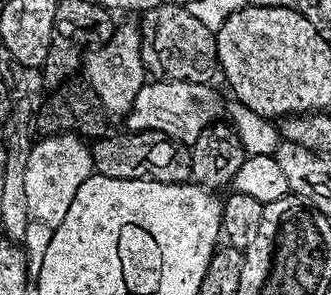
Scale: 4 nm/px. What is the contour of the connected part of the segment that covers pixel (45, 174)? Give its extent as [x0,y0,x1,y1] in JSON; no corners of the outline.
[24,134,94,230]

